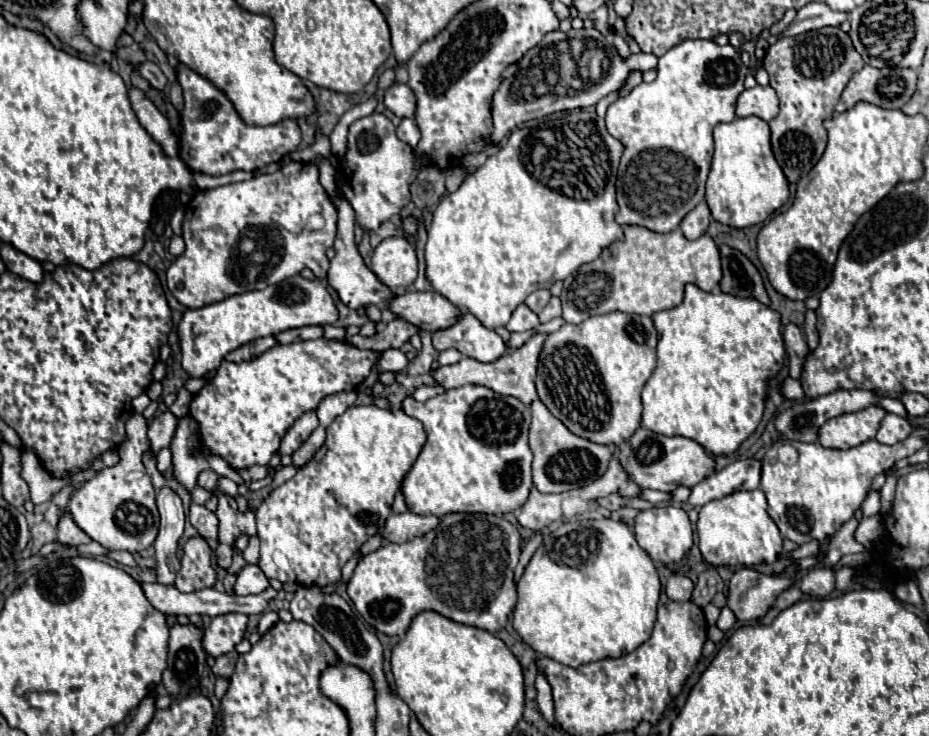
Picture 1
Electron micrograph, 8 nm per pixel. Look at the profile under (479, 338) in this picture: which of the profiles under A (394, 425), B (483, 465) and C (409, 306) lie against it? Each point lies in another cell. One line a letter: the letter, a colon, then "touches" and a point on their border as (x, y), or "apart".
A: apart
B: apart
C: touches (450, 325)

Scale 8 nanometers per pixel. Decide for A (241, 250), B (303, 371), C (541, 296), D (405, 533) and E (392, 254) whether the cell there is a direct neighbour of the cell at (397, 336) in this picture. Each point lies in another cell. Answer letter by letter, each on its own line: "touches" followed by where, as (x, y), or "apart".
A: apart
B: touches (361, 348)
C: apart
D: apart
E: apart

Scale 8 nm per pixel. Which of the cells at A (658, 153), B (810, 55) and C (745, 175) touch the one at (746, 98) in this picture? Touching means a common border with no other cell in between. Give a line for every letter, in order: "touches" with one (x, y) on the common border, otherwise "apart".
A: touches (735, 103)
B: touches (777, 99)
C: touches (754, 115)

